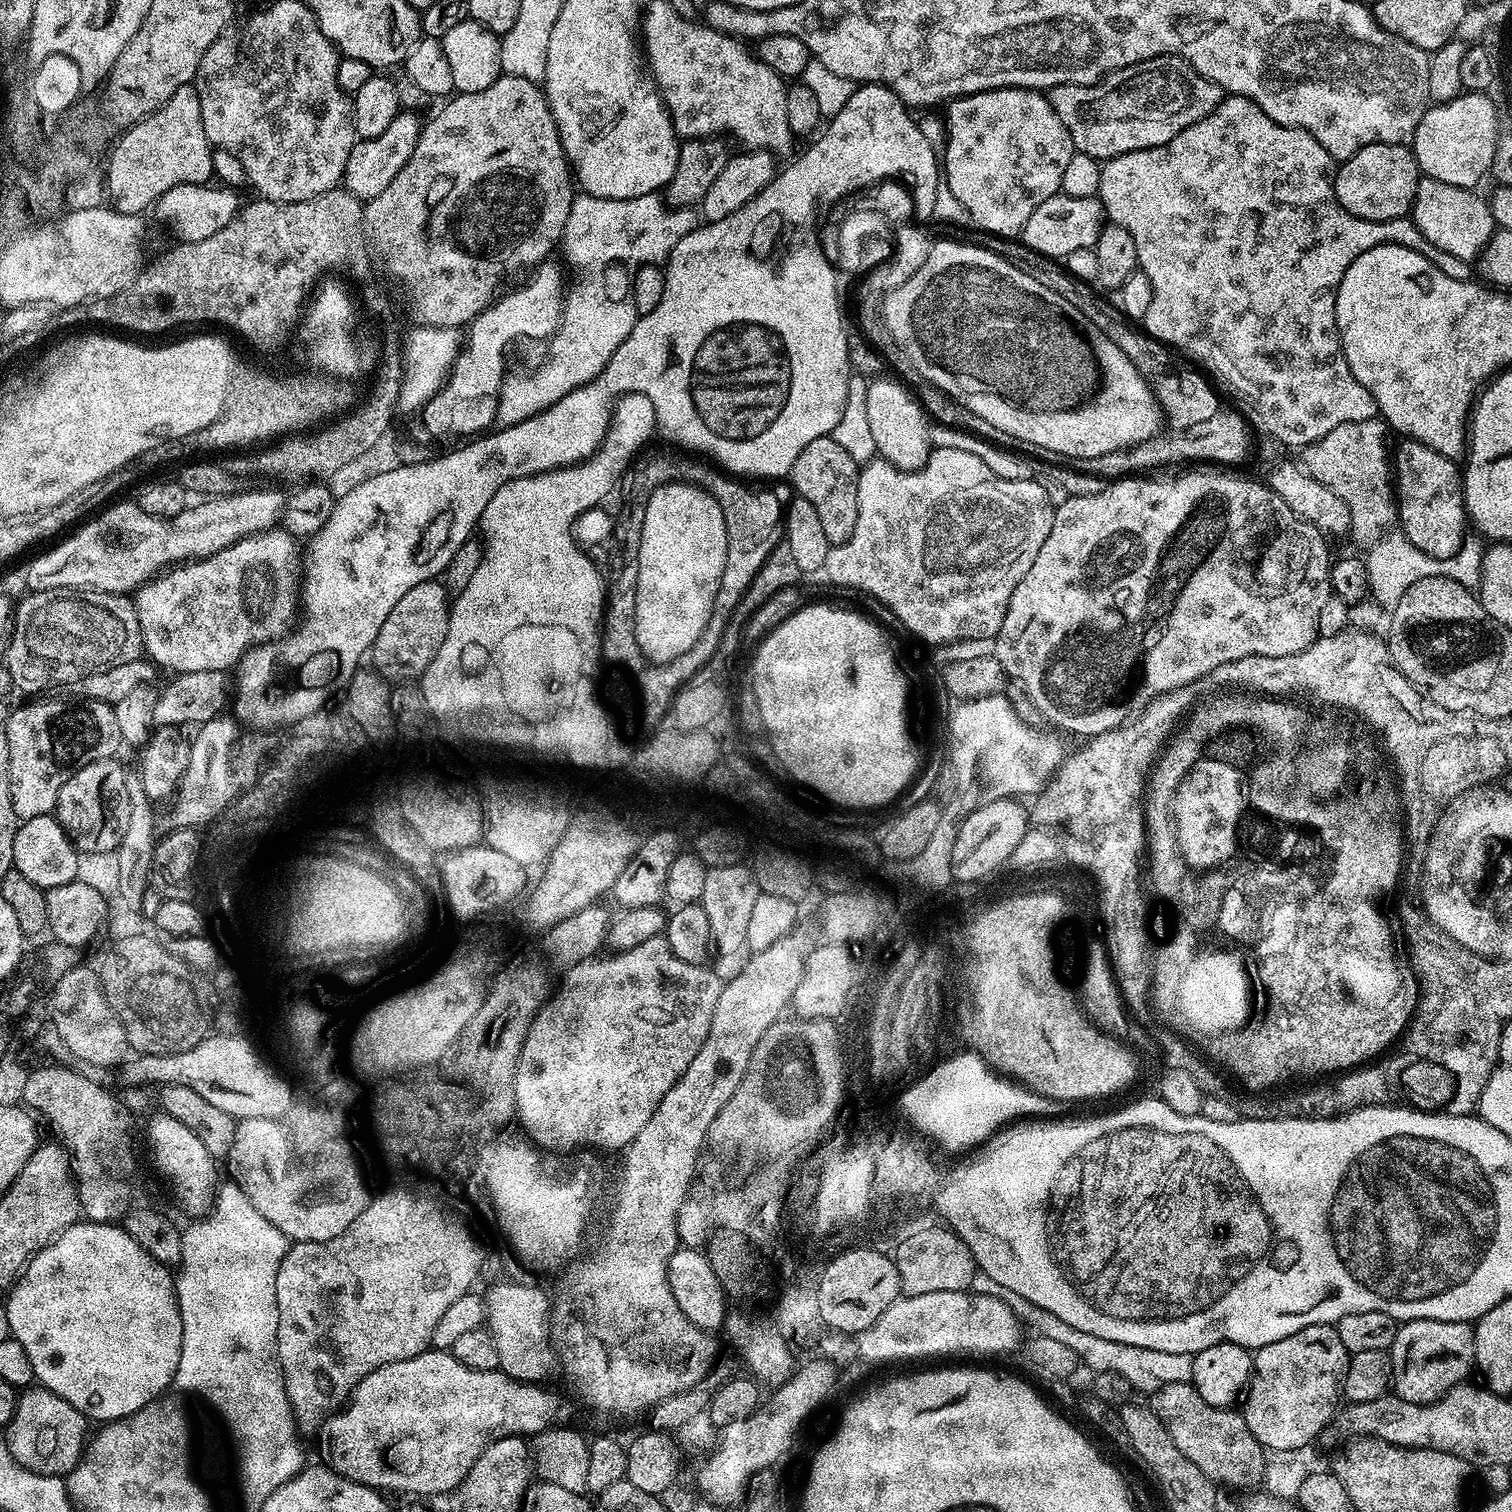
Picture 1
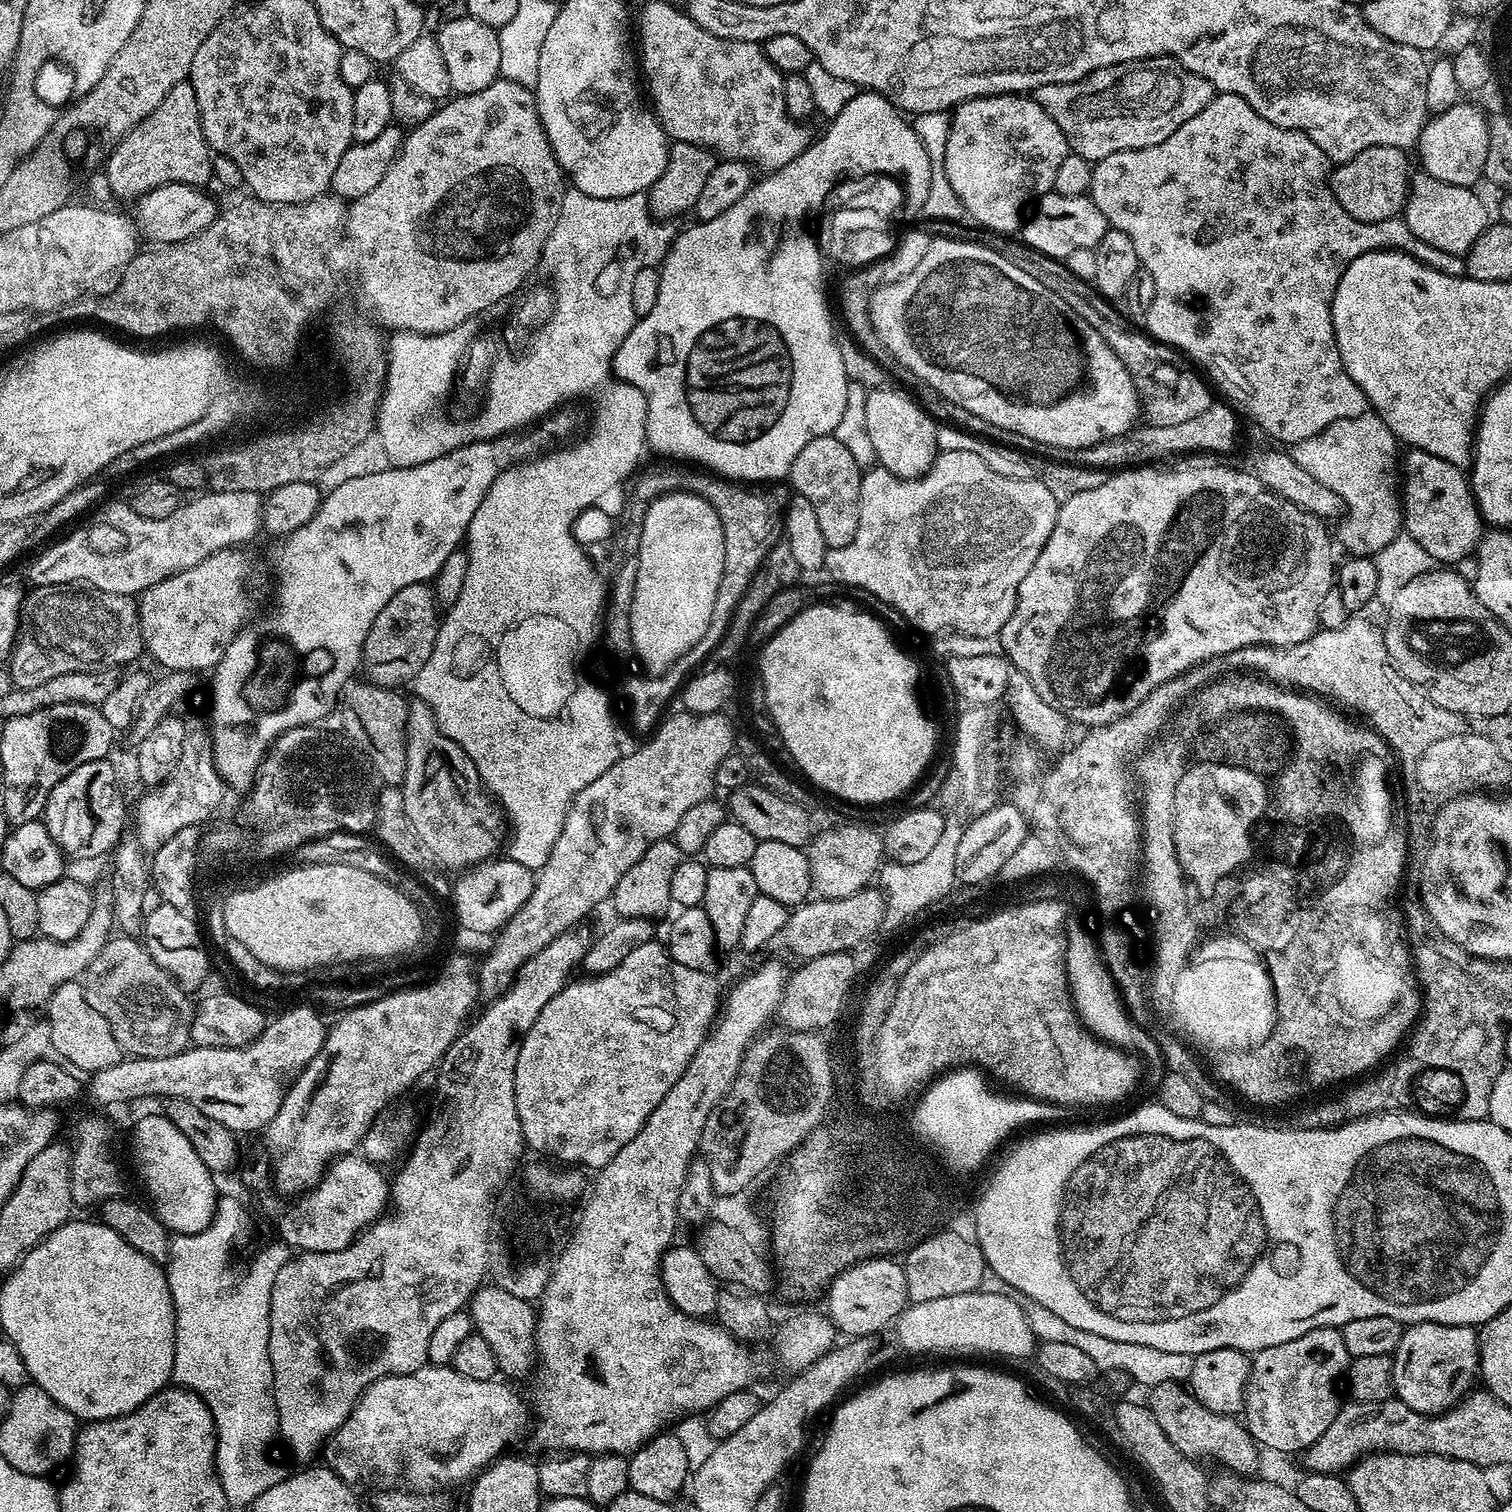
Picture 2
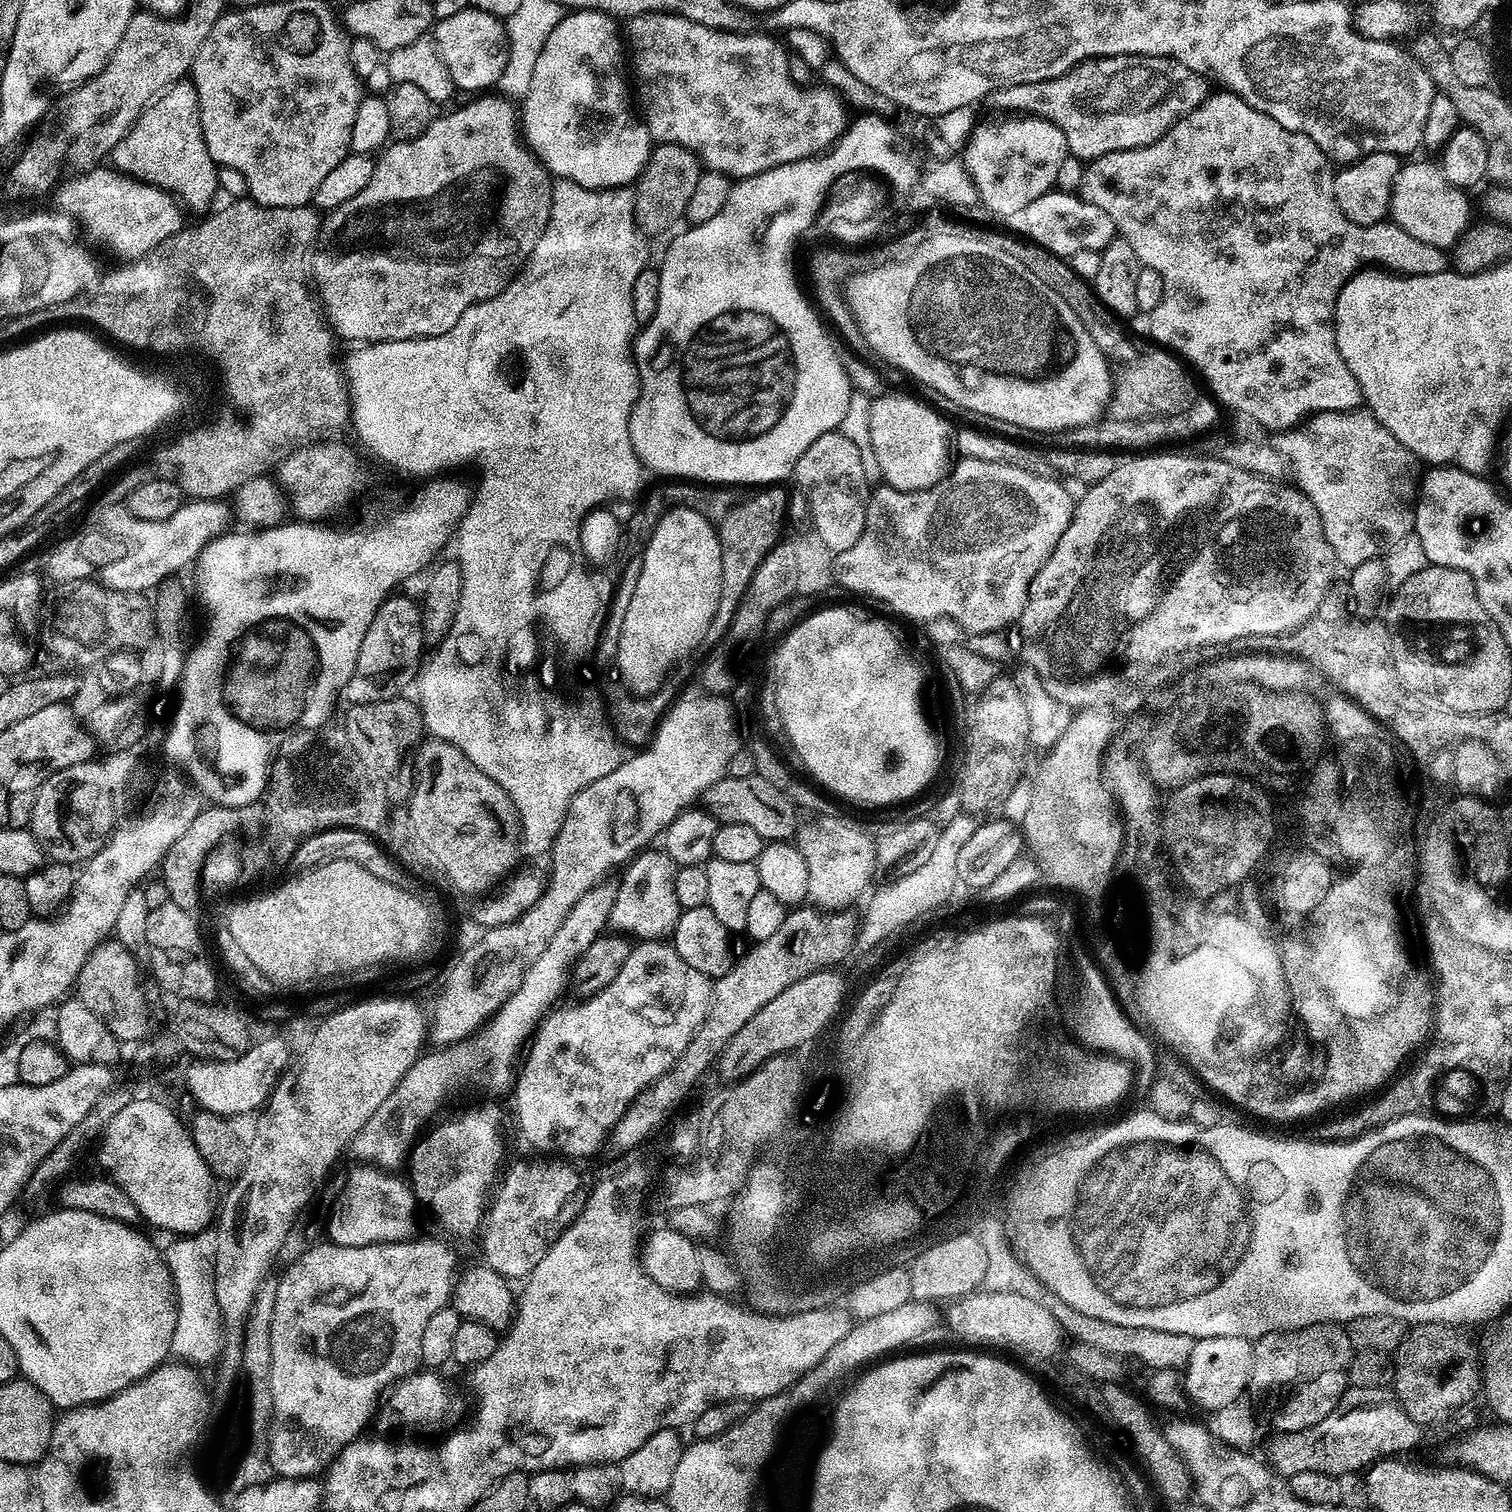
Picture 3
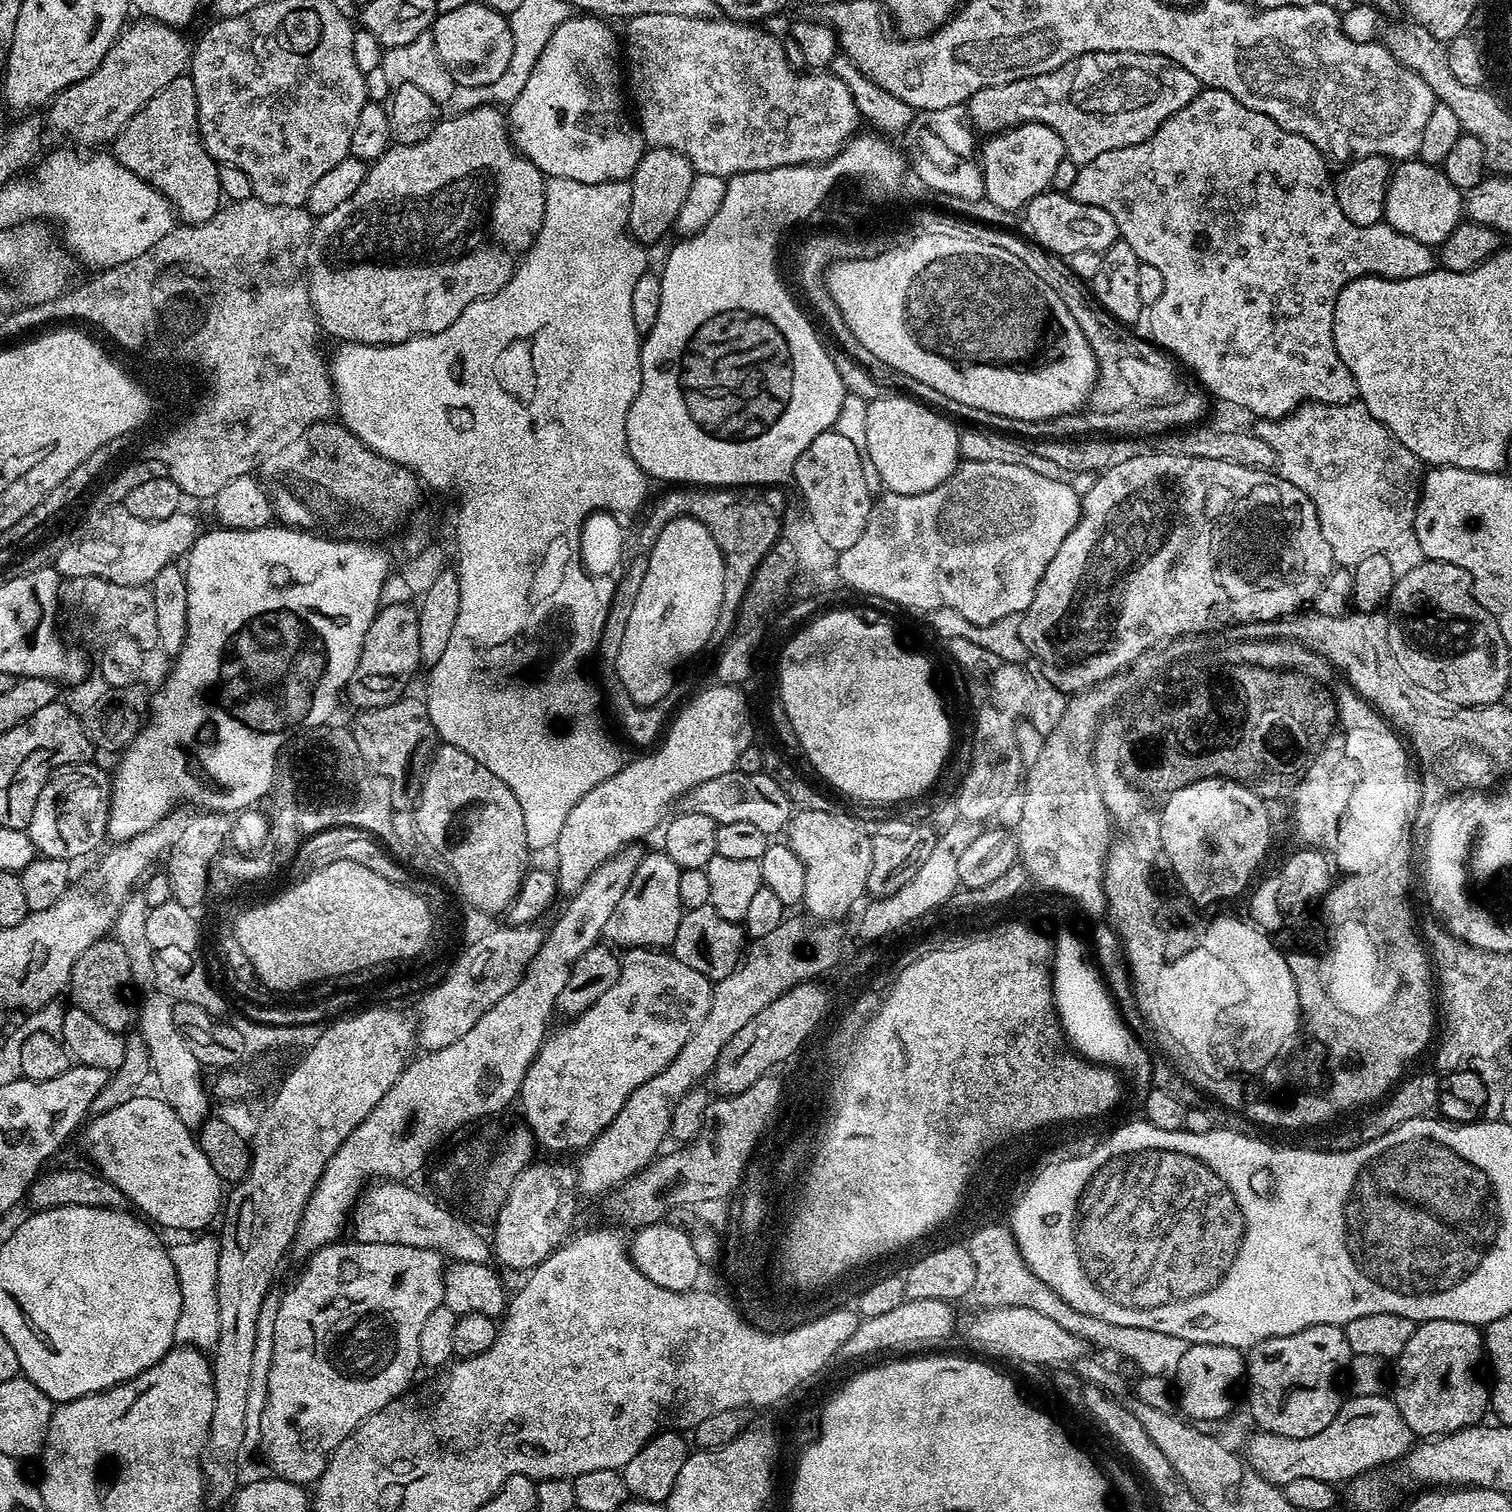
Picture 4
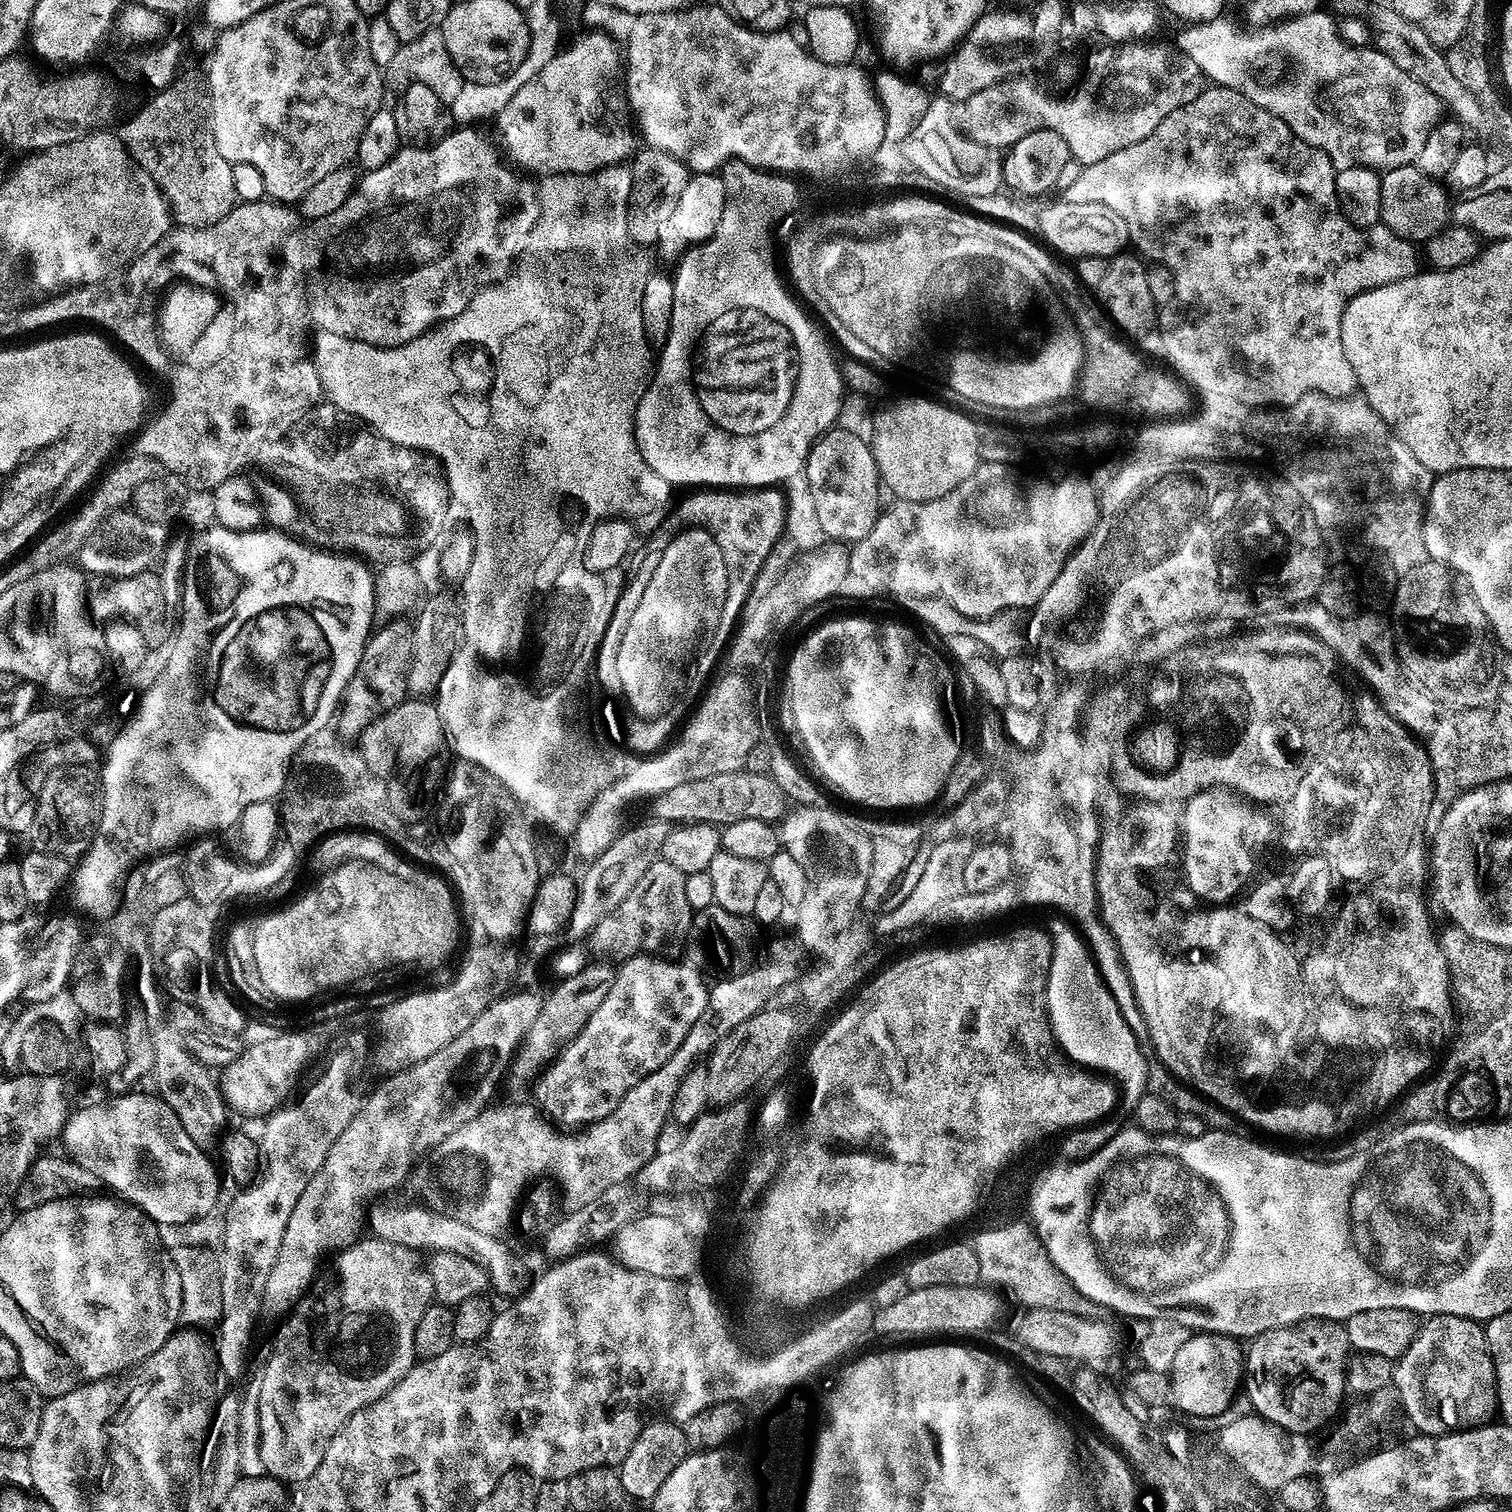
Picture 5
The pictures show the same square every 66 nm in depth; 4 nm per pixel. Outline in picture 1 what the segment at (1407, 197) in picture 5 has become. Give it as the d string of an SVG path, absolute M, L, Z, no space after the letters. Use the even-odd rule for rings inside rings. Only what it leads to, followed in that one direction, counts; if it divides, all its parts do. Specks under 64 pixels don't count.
M1421 179L1410 218L1418 230L1438 246L1438 250L1446 250L1446 254L1454 254L1469 262L1475 261L1497 229L1489 201L1485 197L1483 200L1478 193L1470 188L1450 186L1450 182Z

